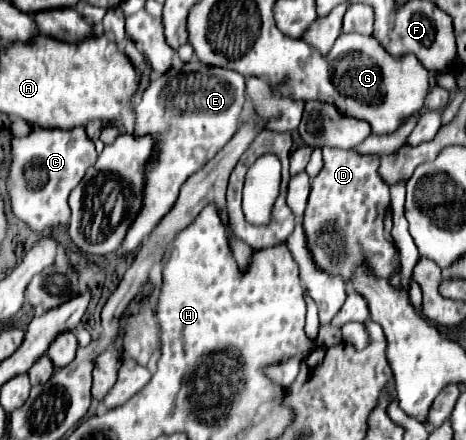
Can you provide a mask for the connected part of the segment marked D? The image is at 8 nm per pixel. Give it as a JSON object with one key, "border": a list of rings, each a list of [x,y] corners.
{"border":[[[323,147],[323,169],[311,183],[311,195],[303,217],[303,229],[307,235],[307,249],[311,253],[311,259],[315,265],[329,273],[331,277],[341,277],[343,281],[349,281],[353,275],[353,257],[359,261],[365,261],[371,275],[387,279],[391,277],[391,271],[399,269],[399,257],[397,247],[393,245],[391,237],[391,201],[389,201],[389,187],[379,179],[379,173],[375,173],[375,163],[367,159],[367,155],[357,153],[355,149],[339,151],[333,147]]]}

